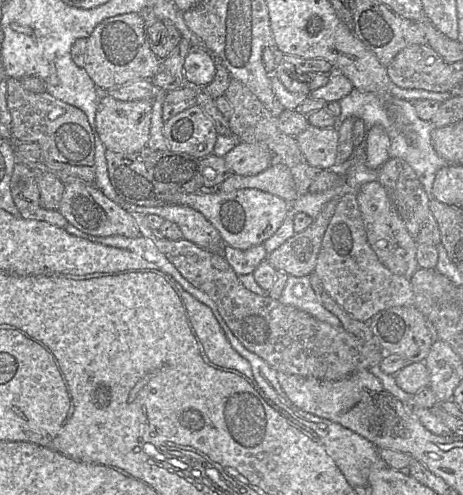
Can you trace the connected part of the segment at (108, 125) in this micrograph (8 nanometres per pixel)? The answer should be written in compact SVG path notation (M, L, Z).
M108 95L100 99L96 128L106 149L117 153L133 153L147 146L152 116L152 100L121 101Z

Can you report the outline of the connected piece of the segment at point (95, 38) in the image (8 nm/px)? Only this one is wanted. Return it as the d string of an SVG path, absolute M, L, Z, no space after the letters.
M127 13L103 20L87 39L85 68L96 87L107 91L137 79L152 79L162 61L151 51L140 13Z

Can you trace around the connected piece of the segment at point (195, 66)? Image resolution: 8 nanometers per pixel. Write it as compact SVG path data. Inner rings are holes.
M201 44L190 47L183 64L183 76L187 85L202 89L214 79L213 56Z

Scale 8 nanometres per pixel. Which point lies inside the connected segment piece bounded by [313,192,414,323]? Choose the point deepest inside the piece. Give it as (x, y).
(352, 275)

